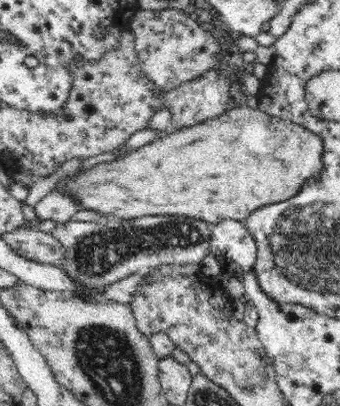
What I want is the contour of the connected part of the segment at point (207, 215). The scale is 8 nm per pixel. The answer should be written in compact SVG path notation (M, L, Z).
M240 107L230 108L225 116L212 117L209 120L203 121L196 125L176 129L170 129L165 135L149 144L145 144L143 147L138 148L135 151L124 153L116 160L106 161L91 166L90 168L80 169L75 173L69 173L56 183L54 190L62 192L62 194L68 194L68 196L74 198L78 202L78 206L81 209L92 210L102 215L101 217L114 217L121 220L131 220L144 216L151 215L178 215L184 217L193 217L207 223L217 224L219 221L225 219L234 219L244 222L246 217L253 211L264 205L272 205L279 201L286 201L290 197L294 197L302 183L305 183L306 179L310 177L318 176L324 164L322 164L322 138L318 134L310 132L310 130L302 127L301 125L283 120L272 115L268 115L264 110L260 108Z

